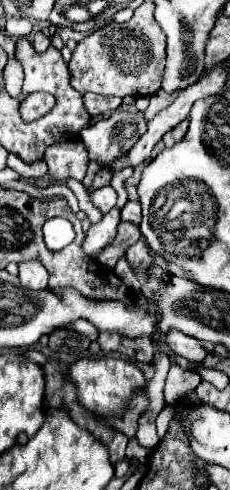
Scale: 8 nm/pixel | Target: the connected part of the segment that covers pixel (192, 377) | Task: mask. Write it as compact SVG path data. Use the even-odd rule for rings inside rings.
M171 364L164 387L164 400L172 405L180 398L195 390L202 378L196 372L181 369L177 364Z

